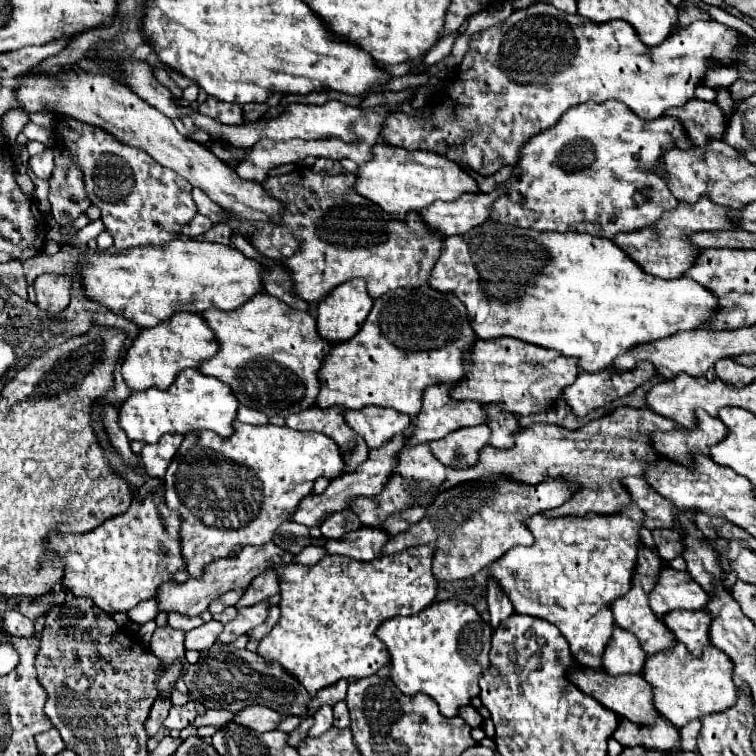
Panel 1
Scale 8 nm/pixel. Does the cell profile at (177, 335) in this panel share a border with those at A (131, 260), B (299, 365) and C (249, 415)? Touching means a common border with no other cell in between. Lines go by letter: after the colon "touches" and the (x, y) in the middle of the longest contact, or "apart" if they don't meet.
A: touches (172, 318)
B: touches (214, 338)
C: apart

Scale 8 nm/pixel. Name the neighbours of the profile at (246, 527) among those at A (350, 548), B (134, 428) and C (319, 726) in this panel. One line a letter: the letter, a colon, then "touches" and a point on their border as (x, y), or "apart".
A: apart
B: touches (214, 431)
C: apart

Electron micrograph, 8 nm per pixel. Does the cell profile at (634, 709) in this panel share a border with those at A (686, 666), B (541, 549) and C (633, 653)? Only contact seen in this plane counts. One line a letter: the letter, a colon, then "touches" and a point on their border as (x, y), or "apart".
A: touches (653, 694)
B: touches (590, 669)
C: touches (621, 676)

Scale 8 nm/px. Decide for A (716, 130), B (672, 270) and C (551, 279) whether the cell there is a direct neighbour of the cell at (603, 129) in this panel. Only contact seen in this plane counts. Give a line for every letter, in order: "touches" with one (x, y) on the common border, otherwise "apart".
A: touches (682, 126)
B: touches (648, 227)
C: touches (551, 230)

